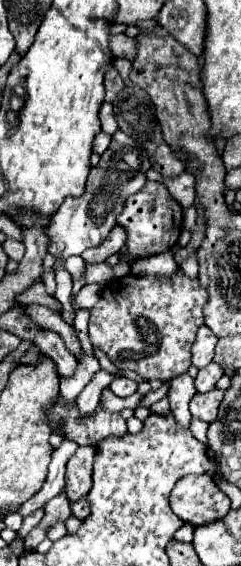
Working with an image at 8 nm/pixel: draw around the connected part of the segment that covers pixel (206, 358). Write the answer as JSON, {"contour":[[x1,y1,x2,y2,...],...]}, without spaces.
{"contour":[[201,326,201,328,199,328,197,340,195,340,195,344,193,344,193,364,195,364,197,368,205,368,205,366,213,360,217,340,219,340,219,338,217,338,207,326]]}

